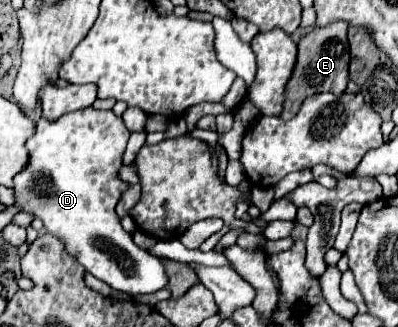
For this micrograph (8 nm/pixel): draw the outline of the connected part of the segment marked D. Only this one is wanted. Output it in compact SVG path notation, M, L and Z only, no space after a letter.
M86 108L84 112L72 112L62 116L62 120L44 120L36 124L36 134L28 140L26 148L30 150L30 162L20 176L16 176L16 204L24 208L24 212L32 212L36 218L44 222L46 232L66 242L66 248L78 262L98 280L108 284L110 288L124 292L128 296L152 294L162 290L168 284L168 274L164 264L148 254L144 248L132 242L132 236L122 230L120 218L116 214L116 204L120 194L128 188L116 174L122 166L122 154L126 150L130 132L126 130L122 118L114 116L110 110L94 110Z

